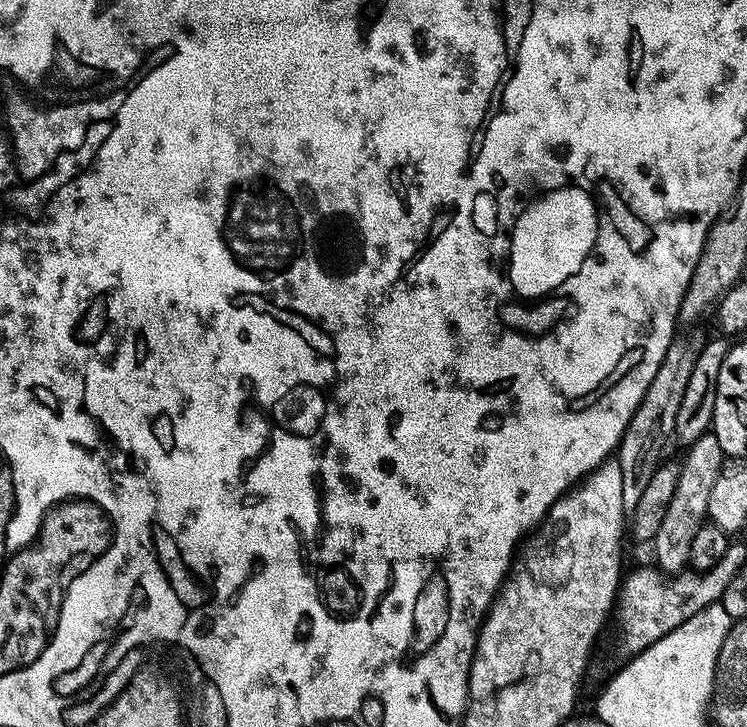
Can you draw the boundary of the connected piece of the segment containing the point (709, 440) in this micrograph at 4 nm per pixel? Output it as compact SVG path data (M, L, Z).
M711 430L702 434L698 442L689 445L686 452L688 454L680 464L678 486L674 486L674 498L670 498L670 506L662 517L662 527L650 542L652 556L656 559L653 560L655 567L669 574L683 572L689 567L690 542L694 542L694 534L698 534L698 530L708 520L710 489L714 482L718 482L718 474L726 459L722 446L718 446L716 433Z

